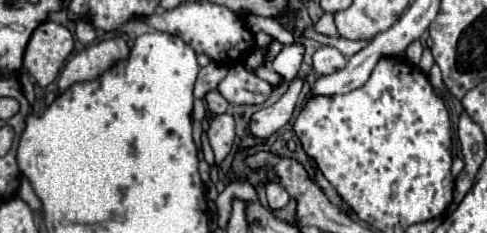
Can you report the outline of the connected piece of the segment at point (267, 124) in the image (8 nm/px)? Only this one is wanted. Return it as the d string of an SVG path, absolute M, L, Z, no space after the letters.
M298 75L290 83L288 91L282 95L280 101L276 101L272 107L266 107L266 109L262 109L262 111L258 111L258 113L252 115L252 119L250 119L250 131L256 137L270 137L278 129L282 129L284 125L288 125L290 119L294 117L296 103L298 103L302 87L304 87L304 77Z

